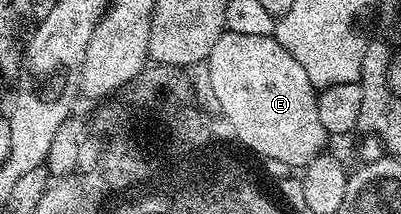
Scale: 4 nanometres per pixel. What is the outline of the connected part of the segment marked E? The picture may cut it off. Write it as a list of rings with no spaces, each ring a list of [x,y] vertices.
[[[226,30],[219,41],[215,41],[215,49],[211,49],[208,67],[212,98],[220,107],[222,116],[234,123],[239,141],[250,148],[255,156],[266,155],[277,163],[286,163],[291,169],[301,169],[301,159],[310,162],[326,150],[327,132],[323,129],[323,121],[319,121],[318,92],[311,85],[303,65],[299,65],[299,61],[295,61],[295,57],[291,57],[283,45],[279,45],[276,37],[252,36]]]

